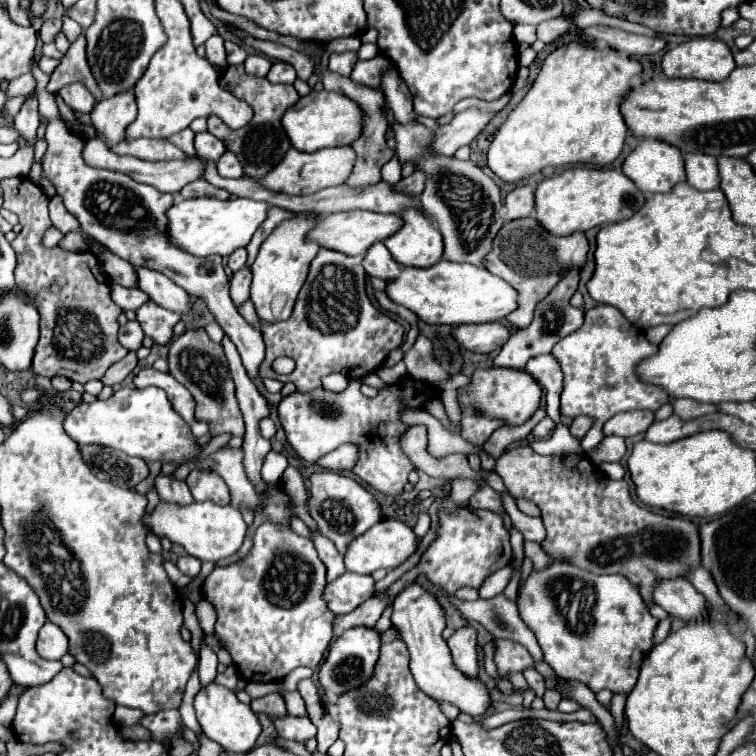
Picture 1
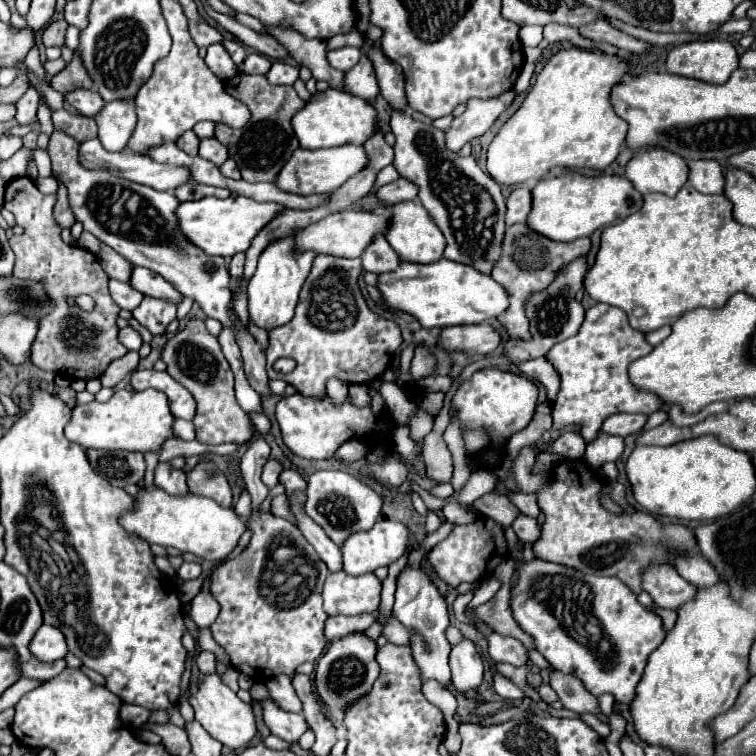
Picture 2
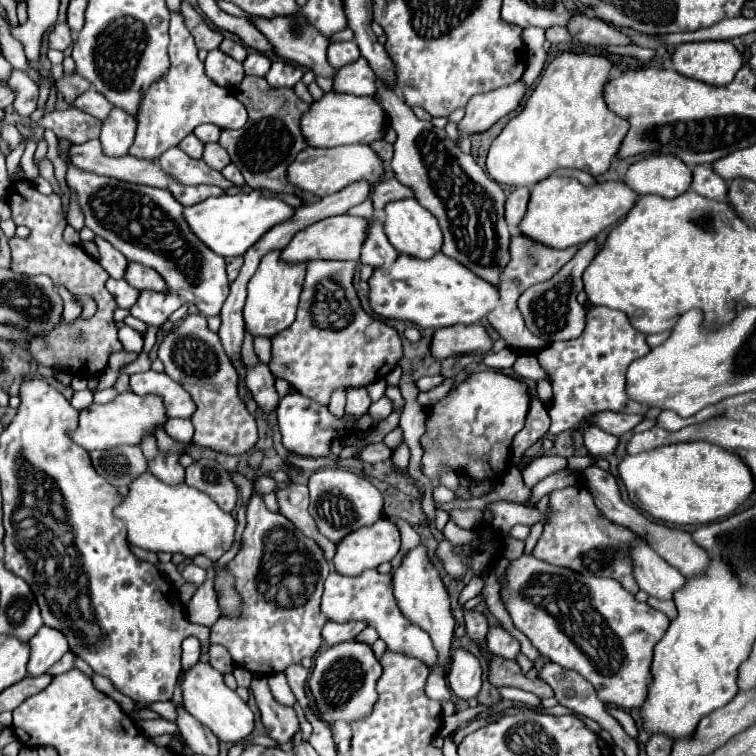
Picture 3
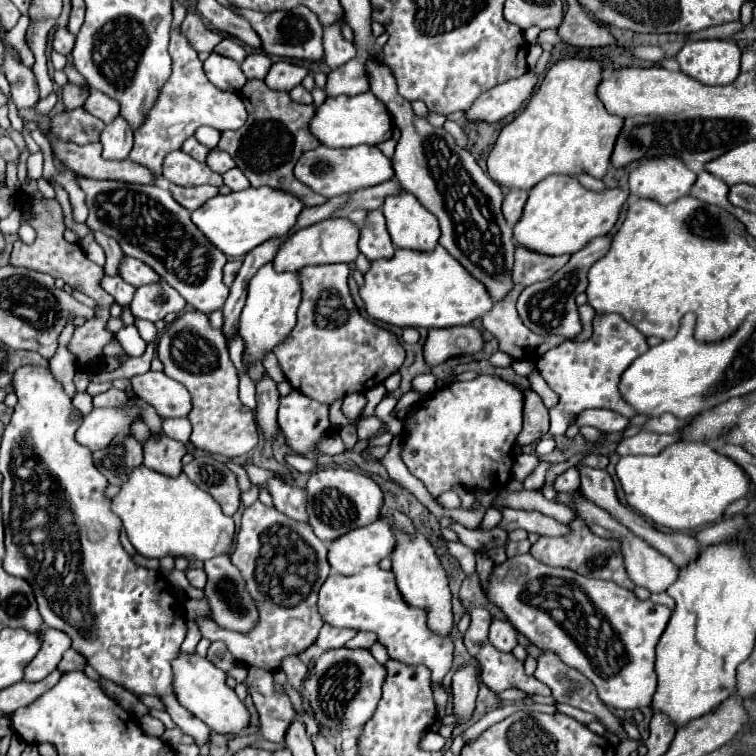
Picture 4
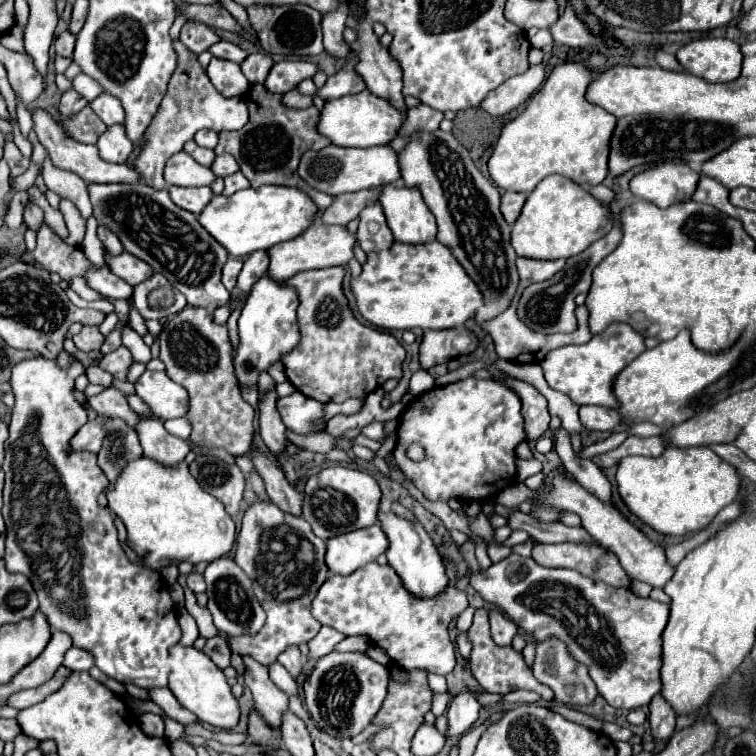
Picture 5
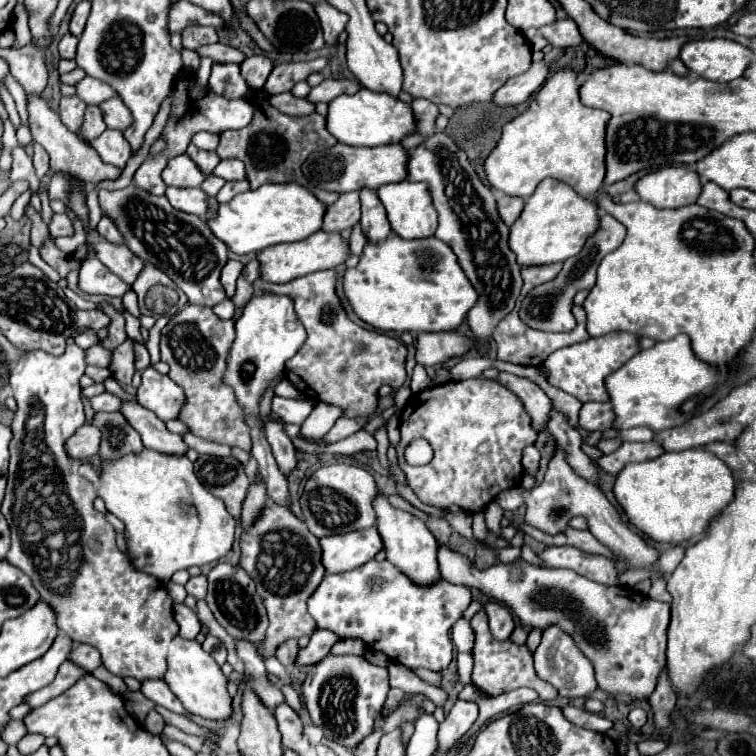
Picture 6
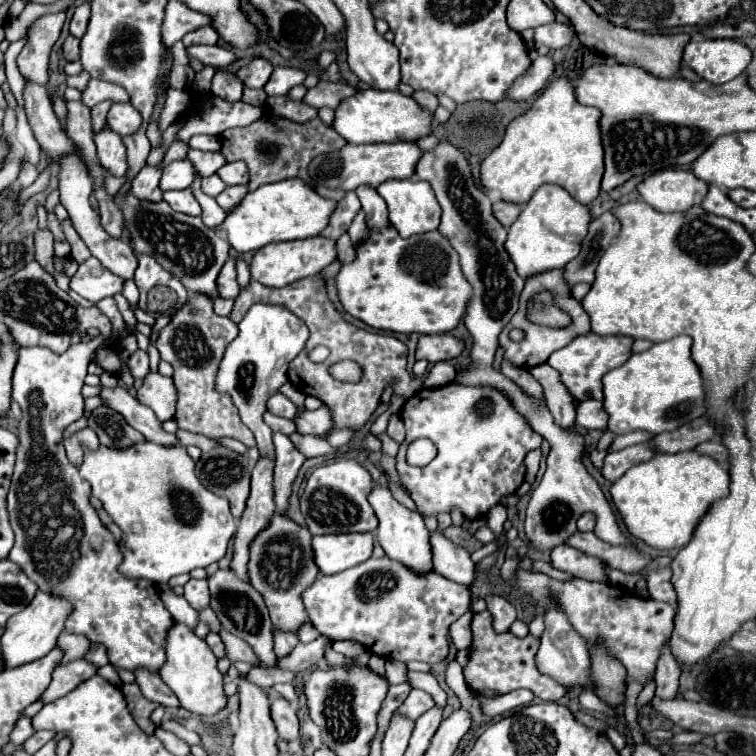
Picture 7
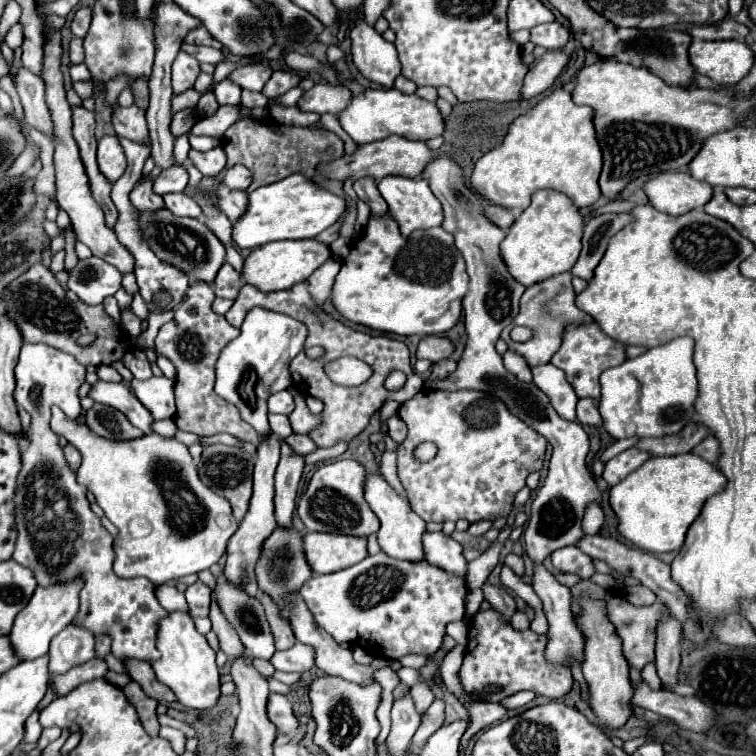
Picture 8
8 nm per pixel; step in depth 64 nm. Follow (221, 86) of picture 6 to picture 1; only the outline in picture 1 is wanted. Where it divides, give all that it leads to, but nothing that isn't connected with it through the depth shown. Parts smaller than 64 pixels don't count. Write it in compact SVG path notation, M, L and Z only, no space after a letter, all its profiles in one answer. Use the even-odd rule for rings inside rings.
M216 34L216 36L210 36L204 46L206 46L206 58L214 64L214 68L224 70L228 66L226 64L226 52L224 52L224 40Z

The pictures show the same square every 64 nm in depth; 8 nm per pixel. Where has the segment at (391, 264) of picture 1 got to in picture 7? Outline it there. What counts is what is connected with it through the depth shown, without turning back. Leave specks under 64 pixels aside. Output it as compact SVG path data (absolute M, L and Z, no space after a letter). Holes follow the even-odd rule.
M368 186L356 188L356 194L362 202L362 210L366 214L368 230L388 228L388 210L386 210L384 200L380 200L380 194L374 188L368 188Z

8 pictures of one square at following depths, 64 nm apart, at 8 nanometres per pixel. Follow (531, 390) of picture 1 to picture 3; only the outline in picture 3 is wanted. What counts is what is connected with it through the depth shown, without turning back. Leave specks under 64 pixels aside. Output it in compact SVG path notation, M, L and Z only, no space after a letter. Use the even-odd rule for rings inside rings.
M498 370L474 372L466 382L428 410L426 434L422 436L424 474L434 486L440 484L436 476L444 466L454 470L462 468L474 480L490 478L500 482L510 466L512 436L524 428L530 400L530 390L522 380Z

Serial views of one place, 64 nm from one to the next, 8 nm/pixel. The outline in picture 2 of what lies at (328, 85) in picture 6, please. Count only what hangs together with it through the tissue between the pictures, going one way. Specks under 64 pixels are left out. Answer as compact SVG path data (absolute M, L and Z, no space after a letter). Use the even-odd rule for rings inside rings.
M362 56L360 62L344 74L344 84L348 84L348 92L360 98L376 98L376 74L368 56Z

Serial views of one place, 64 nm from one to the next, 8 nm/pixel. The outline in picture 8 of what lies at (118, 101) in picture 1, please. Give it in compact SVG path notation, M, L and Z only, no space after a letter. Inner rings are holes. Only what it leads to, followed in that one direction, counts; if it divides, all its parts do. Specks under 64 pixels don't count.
M102 136L98 140L98 166L100 172L110 180L116 182L126 168L126 156L118 142L118 136Z

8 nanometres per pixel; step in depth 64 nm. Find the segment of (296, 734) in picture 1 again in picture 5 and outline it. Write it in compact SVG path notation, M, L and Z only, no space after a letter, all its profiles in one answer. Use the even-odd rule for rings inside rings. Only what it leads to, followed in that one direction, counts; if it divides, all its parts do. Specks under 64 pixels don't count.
M244 656L244 666L246 666L244 680L254 696L256 712L274 732L280 732L282 716L288 712L288 696L272 684L266 666L248 656Z

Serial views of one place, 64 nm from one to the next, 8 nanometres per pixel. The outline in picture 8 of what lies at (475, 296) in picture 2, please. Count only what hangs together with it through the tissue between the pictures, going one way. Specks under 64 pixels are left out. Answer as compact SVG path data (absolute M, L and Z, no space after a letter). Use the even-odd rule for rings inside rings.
M384 214L384 218L370 216L366 234L352 242L350 258L342 262L332 286L332 302L342 316L372 330L428 336L444 334L458 324L466 292L464 258L444 228L412 232L404 238L392 218Z

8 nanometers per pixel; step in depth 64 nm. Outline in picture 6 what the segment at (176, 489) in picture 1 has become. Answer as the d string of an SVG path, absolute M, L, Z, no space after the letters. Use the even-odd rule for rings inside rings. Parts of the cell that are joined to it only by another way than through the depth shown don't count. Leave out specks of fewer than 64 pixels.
M124 402L122 414L130 422L130 426L142 436L144 448L164 452L170 456L184 456L188 452L188 446L182 440L182 436L168 432L164 422L158 420L144 406L140 406L136 402Z

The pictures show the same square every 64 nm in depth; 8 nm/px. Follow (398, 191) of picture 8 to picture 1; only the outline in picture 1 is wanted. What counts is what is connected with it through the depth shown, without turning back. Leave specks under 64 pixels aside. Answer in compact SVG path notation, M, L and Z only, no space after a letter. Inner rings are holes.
M406 210L402 218L404 228L384 242L392 258L404 268L434 266L444 252L442 234L438 228L420 210Z

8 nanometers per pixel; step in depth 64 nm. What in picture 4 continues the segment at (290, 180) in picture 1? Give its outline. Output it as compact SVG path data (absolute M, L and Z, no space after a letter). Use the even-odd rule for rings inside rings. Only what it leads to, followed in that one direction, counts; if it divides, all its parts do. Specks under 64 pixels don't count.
M318 146L316 150L308 150L304 152L304 156L298 158L294 166L294 176L314 192L332 198L338 194L354 192L390 180L392 164L376 146L352 146L352 148L336 148L336 150L328 146Z

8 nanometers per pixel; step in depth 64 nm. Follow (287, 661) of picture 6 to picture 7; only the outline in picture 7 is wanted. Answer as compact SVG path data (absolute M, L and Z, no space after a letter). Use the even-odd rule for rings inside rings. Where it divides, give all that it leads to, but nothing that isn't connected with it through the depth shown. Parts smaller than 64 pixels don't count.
M276 632L274 634L274 652L276 652L278 658L288 656L294 650L296 644L298 644L296 634L290 634L290 632Z

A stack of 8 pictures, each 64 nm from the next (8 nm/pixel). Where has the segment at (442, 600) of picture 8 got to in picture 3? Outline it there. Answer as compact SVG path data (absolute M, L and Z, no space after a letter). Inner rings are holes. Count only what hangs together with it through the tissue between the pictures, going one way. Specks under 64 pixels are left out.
M336 570L330 572L330 576L324 582L324 594L322 594L322 612L328 620L336 622L348 622L348 620L366 620L370 626L374 626L380 634L380 638L386 642L386 646L394 652L410 654L424 664L432 666L436 662L436 650L432 646L432 640L422 628L416 628L400 616L400 610L396 608L396 600L392 596L392 584L388 574L378 574L376 570L366 570L360 576L344 576ZM440 670L430 672L428 684L426 684L426 696L430 696L436 702L452 702L452 692L450 692L446 678Z

